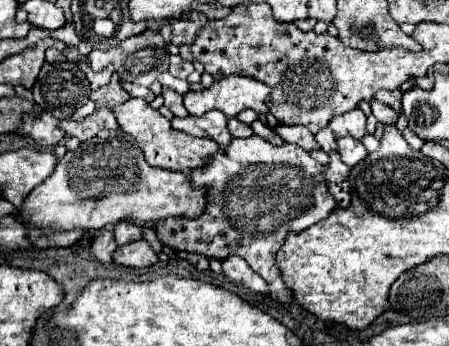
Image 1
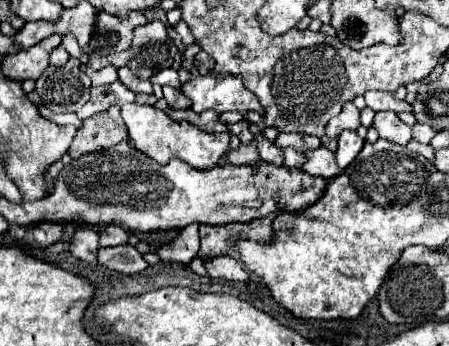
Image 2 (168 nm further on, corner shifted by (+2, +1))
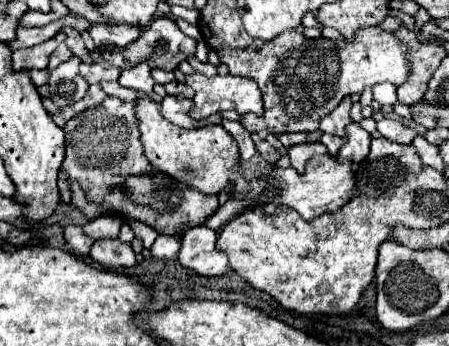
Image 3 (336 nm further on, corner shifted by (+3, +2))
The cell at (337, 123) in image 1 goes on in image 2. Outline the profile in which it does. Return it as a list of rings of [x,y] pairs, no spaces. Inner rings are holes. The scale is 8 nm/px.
[[[346,103],[342,107],[340,115],[330,119],[330,123],[326,125],[326,135],[328,137],[338,137],[344,129],[356,131],[358,125],[360,125],[360,111],[354,107],[354,103]]]

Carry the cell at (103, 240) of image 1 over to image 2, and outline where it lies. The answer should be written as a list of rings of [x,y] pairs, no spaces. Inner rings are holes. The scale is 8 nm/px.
[[[80,227],[74,237],[72,243],[68,247],[68,251],[86,263],[96,263],[96,251],[98,251],[98,233],[90,227]]]

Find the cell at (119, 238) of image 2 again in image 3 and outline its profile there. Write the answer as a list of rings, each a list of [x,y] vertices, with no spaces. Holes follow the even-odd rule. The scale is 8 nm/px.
[[[99,216],[91,222],[87,222],[83,226],[83,230],[93,240],[105,240],[105,238],[117,238],[121,224],[123,224],[123,220],[119,216]]]

